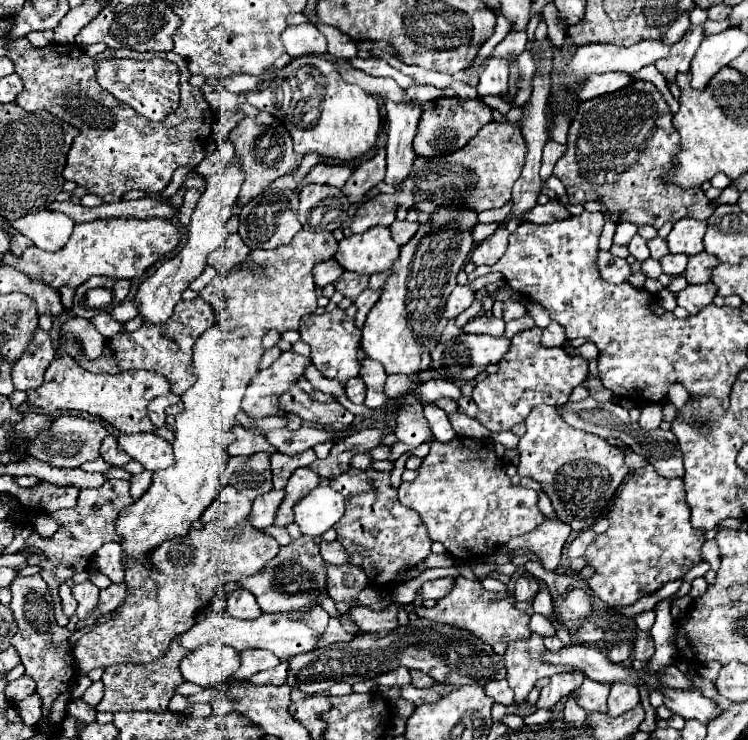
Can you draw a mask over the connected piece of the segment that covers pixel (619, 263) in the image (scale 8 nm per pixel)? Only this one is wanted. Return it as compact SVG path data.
M611 251L599 253L599 273L609 283L625 283L631 277L631 265L623 257L615 257Z

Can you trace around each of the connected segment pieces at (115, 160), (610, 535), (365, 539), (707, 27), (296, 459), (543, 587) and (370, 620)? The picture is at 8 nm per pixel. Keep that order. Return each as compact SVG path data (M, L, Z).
M27 39L9 43L9 49L9 59L15 63L15 73L21 75L25 83L15 103L27 111L49 111L81 131L73 141L73 147L67 155L67 165L63 169L67 181L75 181L77 185L87 187L89 193L113 203L131 189L159 193L171 181L175 169L195 169L205 159L205 139L211 135L215 115L209 103L203 99L203 91L189 83L191 73L185 59L177 53L140 53L127 47L115 51L117 58L144 60L159 57L177 63L181 71L181 103L165 121L153 123L137 115L131 107L125 107L121 101L113 99L113 95L103 91L97 83L95 63L113 57L113 49L107 49L97 57L87 57L79 45L51 43L39 49L31 47Z
M651 463L631 473L607 517L611 523L609 529L603 535L597 535L593 545L585 551L585 557L589 559L589 565L595 567L595 575L587 579L587 585L609 609L634 604L643 595L663 587L667 581L685 577L685 573L701 561L701 545L705 539L701 531L695 531L689 525L689 507L685 501L683 481L657 475Z
M349 469L329 485L345 495L347 505L343 519L335 525L335 531L339 533L337 541L347 549L349 563L363 567L373 585L385 589L401 571L415 567L431 553L431 539L423 521L415 511L399 503L397 489L391 485L389 473L375 469Z
M726 18L722 21L711 21L707 19L707 21L703 24L703 29L705 36L711 35L713 33L720 33L721 31L727 29L730 26L729 18Z
M303 451L297 455L283 455L283 453L273 453L271 455L271 469L273 469L273 489L285 489L289 477L293 475L295 469L303 465L311 465L315 461L315 451Z
M536 579L536 581L539 585L539 593L533 601L534 612L546 617L550 623L554 623L556 621L555 607L548 587L543 581L539 579Z
M391 603L381 613L369 609L369 607L351 607L347 615L363 629L375 635L385 635L389 629L397 627L397 605Z

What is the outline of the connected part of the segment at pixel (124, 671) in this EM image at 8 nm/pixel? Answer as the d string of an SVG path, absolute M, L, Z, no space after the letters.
M175 637L169 645L167 655L159 657L151 667L139 667L139 665L111 665L105 669L101 681L105 685L105 695L101 703L95 707L97 711L155 711L163 713L167 711L169 699L175 695L175 689L183 683L179 661L187 657L187 649L179 643L179 637Z

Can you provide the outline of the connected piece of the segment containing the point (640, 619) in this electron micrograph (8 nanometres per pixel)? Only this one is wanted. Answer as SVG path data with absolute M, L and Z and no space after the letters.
M653 610L645 611L634 617L634 622L638 629L649 631L655 621L655 612Z

